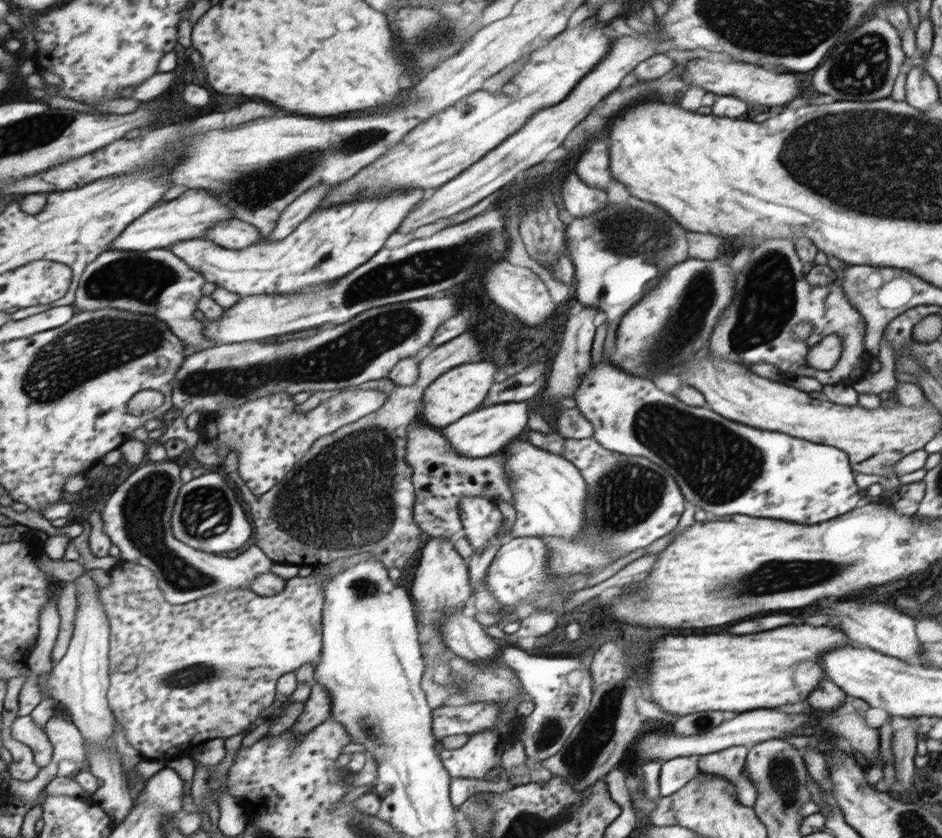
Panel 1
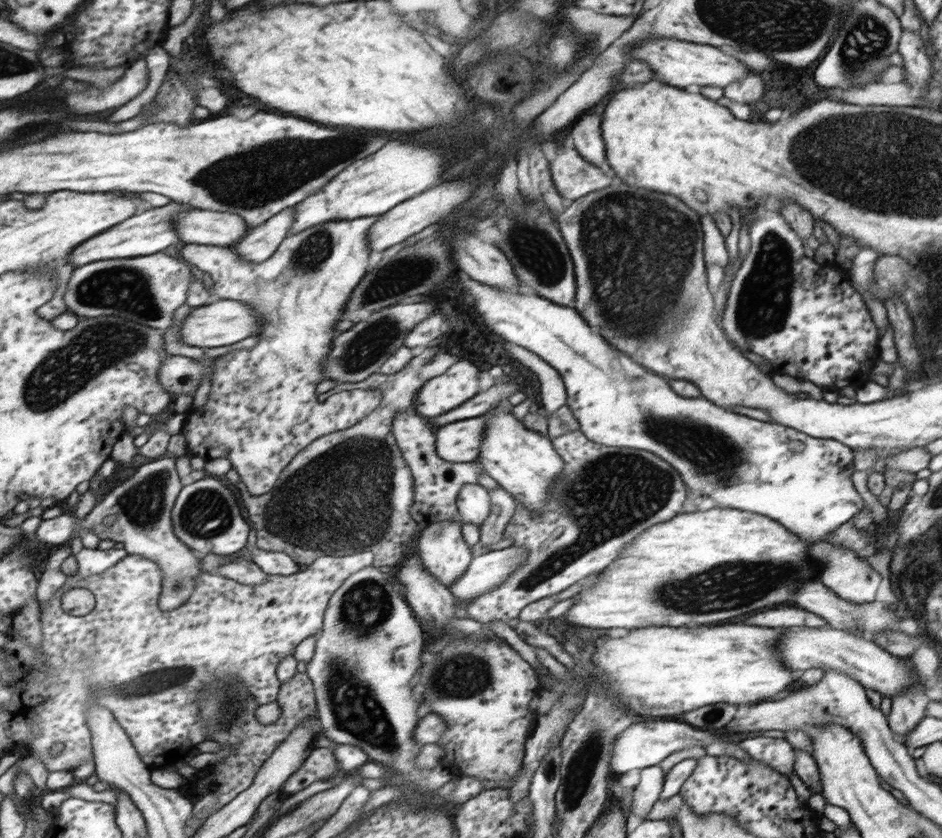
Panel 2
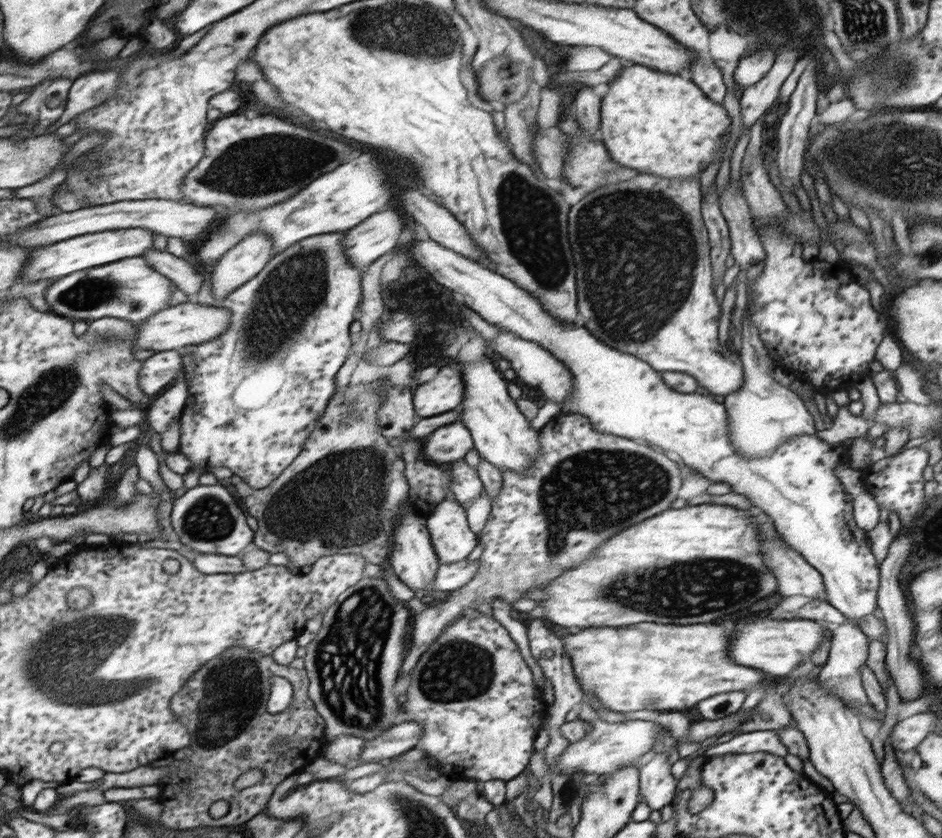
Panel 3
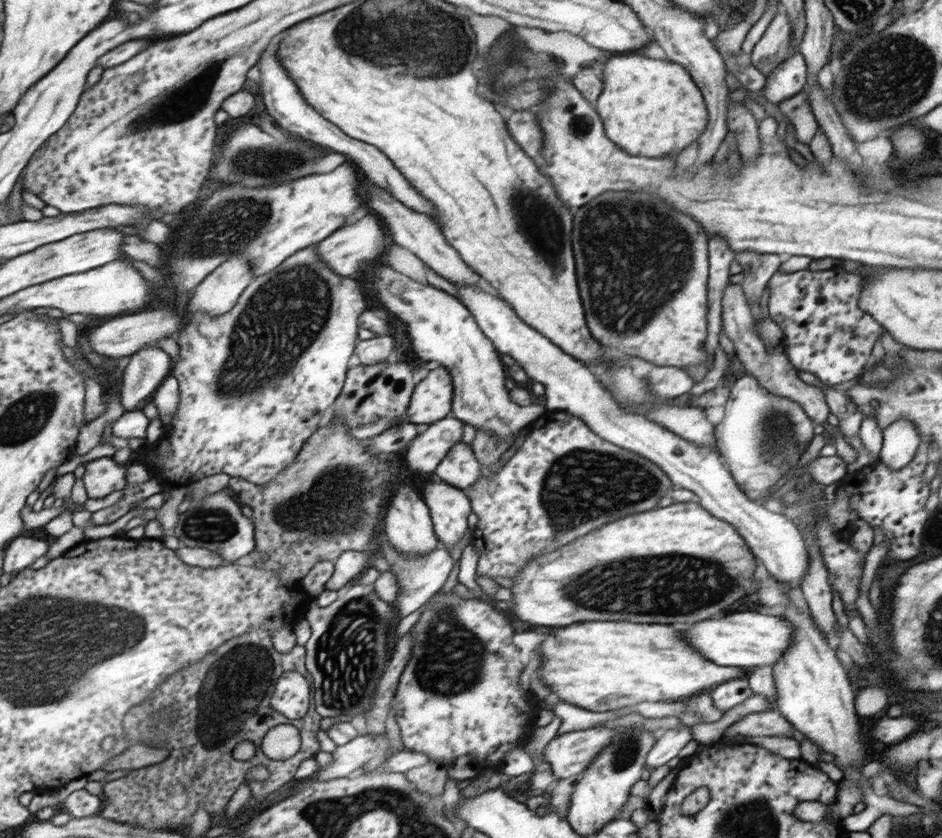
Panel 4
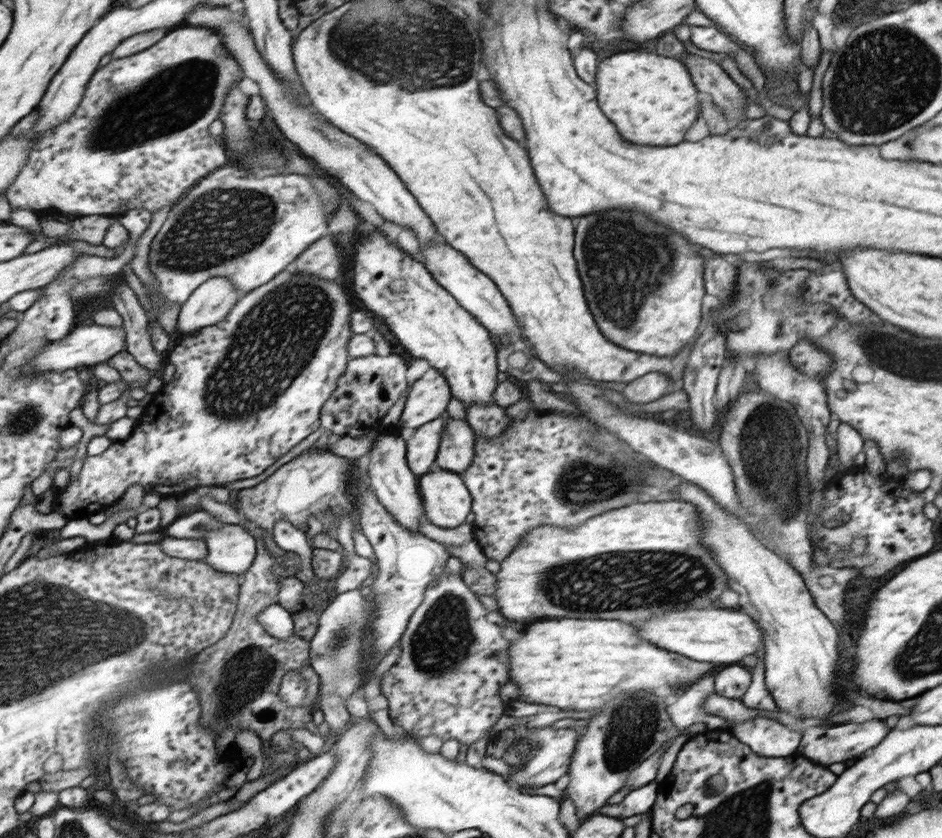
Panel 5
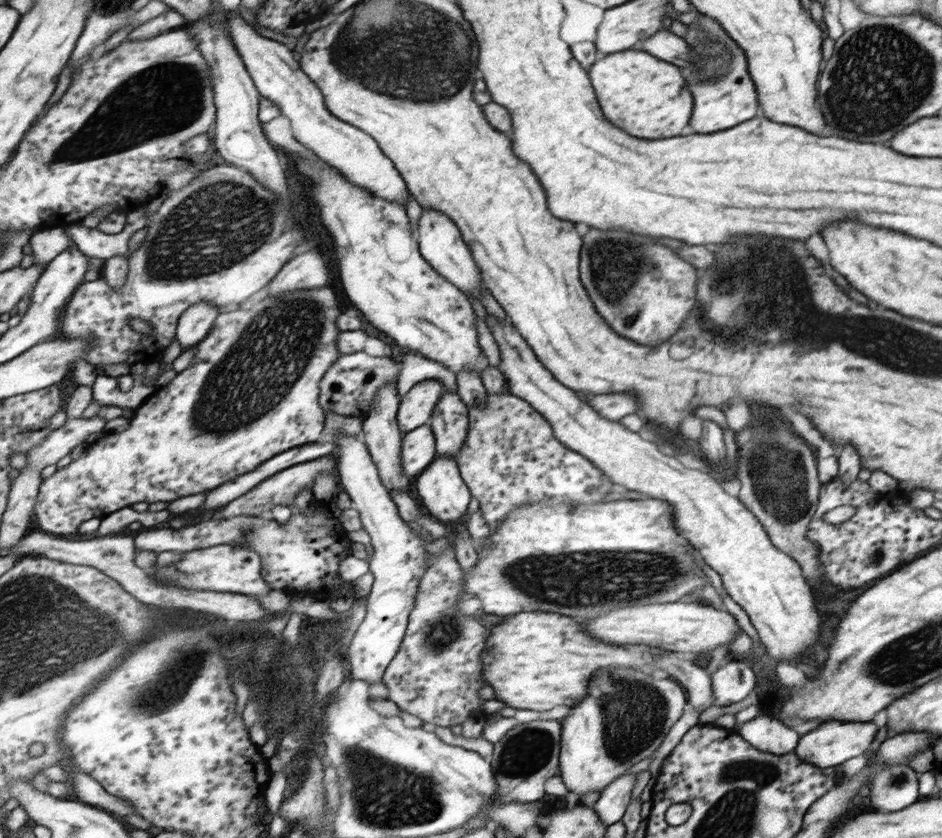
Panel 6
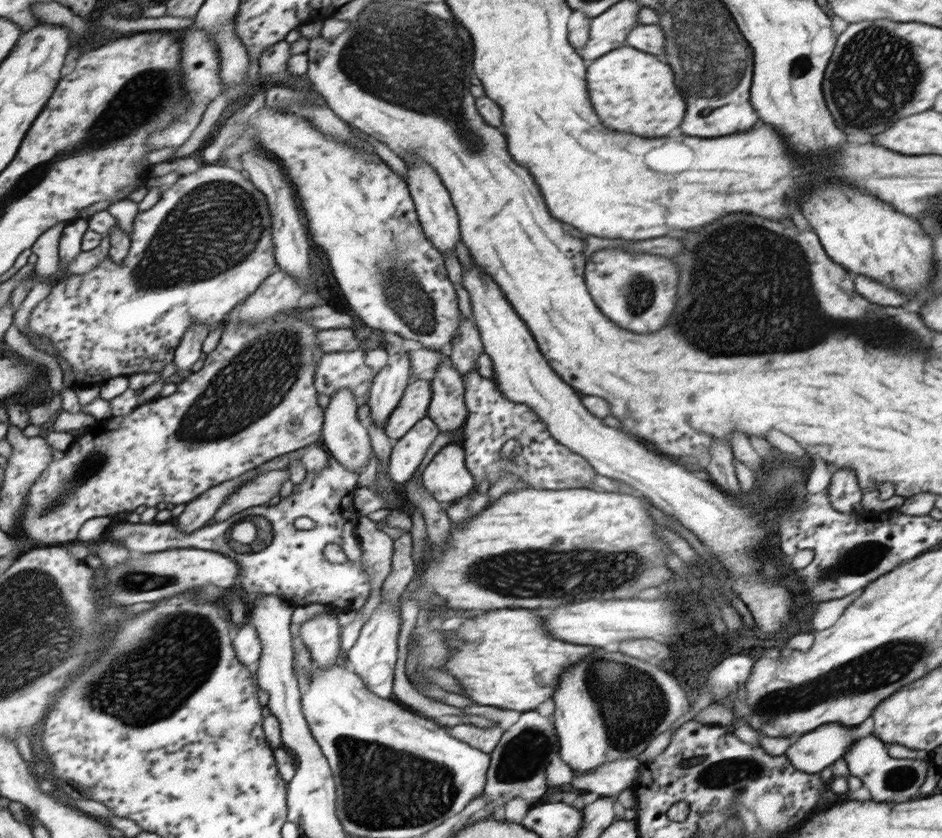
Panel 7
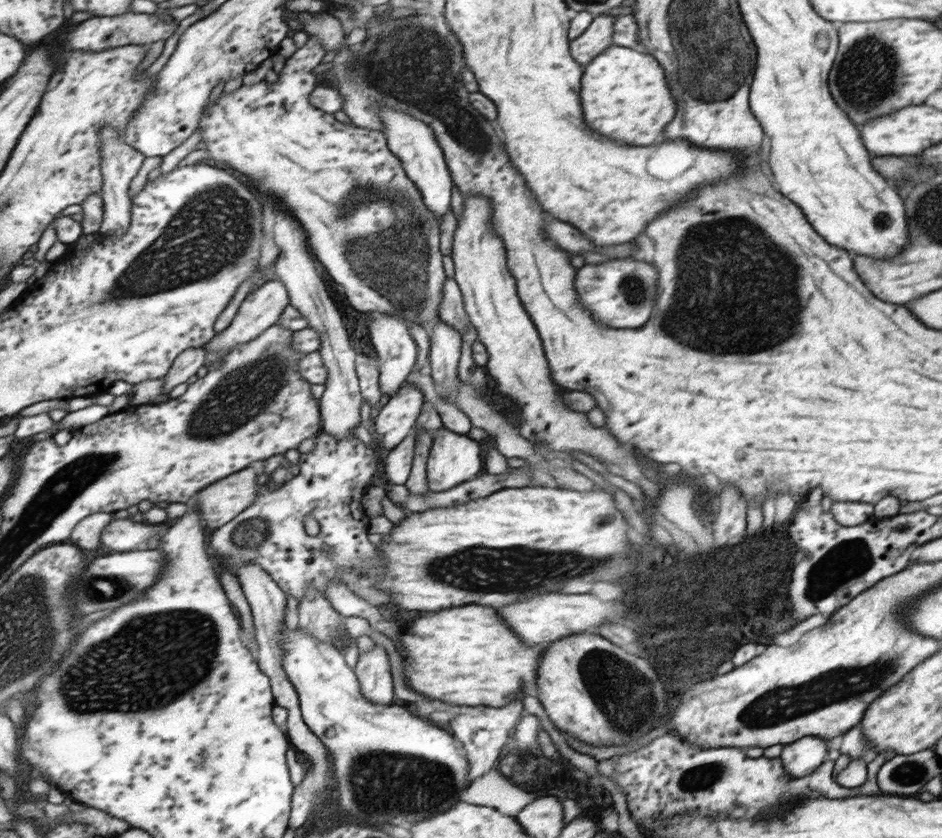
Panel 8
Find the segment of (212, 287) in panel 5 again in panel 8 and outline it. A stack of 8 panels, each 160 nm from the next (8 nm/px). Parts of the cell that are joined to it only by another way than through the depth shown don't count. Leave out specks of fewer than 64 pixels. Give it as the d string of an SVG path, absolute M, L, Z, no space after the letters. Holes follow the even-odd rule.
M204 347L189 349L181 353L173 363L169 374L165 376L166 387L164 388L164 394L168 395L175 386L185 384L191 376L199 374L199 368L205 366L205 358L210 358L210 356L207 355Z

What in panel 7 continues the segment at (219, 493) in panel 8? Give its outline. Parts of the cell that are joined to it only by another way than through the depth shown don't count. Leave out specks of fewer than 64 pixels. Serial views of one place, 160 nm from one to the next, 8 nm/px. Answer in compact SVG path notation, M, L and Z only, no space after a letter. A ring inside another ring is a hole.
M273 470L273 472L265 472L261 476L256 476L253 482L249 482L247 486L239 488L229 502L225 502L225 506L221 506L221 510L217 512L217 522L225 522L229 518L236 517L243 510L254 507L268 505L268 503L279 495L283 484L291 478L291 472L285 470Z

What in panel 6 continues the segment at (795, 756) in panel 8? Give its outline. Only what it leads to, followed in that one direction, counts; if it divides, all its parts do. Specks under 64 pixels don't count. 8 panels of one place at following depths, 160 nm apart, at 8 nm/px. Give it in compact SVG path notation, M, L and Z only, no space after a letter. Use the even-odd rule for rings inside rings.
M835 720L835 722L827 722L825 726L819 725L819 728L801 735L793 752L797 758L805 758L806 763L809 762L816 767L839 769L841 762L845 762L853 756L861 756L869 748L875 732L877 732L877 726L871 722L841 722L839 724Z

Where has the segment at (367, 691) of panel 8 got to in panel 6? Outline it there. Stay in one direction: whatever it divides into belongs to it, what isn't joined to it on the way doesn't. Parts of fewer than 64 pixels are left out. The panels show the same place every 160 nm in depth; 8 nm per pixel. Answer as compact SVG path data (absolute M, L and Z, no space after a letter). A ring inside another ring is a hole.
M336 434L334 437L334 441L340 448L340 452L335 455L338 462L337 476L339 483L351 500L352 508L359 513L361 527L369 536L369 542L373 549L371 558L367 560L368 571L373 575L373 582L370 592L366 594L365 616L355 630L350 643L342 651L342 656L345 659L348 677L367 681L372 686L383 681L384 670L388 668L392 658L399 652L399 644L403 644L401 638L403 638L403 632L406 632L407 614L412 612L411 608L414 608L413 600L416 600L415 592L418 592L417 582L419 582L421 574L425 572L425 548L423 548L421 540L399 520L391 495L380 482L379 472L376 470L371 454L368 453L367 446L364 445L360 435L347 437L346 435Z

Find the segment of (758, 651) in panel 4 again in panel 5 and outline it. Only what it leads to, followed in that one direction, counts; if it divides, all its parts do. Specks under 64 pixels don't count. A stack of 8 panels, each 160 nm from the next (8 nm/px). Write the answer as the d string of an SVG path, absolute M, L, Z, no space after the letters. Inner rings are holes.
M685 610L685 612L669 612L661 618L651 618L649 622L641 620L641 634L649 638L649 642L657 642L657 646L665 646L665 650L681 654L685 658L693 658L697 662L713 662L713 664L737 664L741 658L756 654L763 649L763 632L753 624L754 620L747 614L739 614L735 610Z

